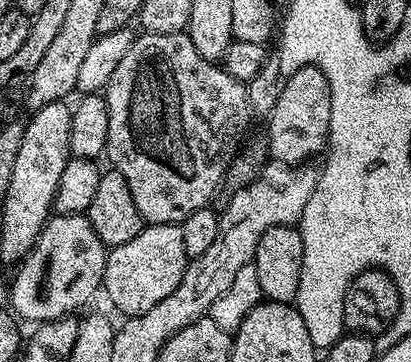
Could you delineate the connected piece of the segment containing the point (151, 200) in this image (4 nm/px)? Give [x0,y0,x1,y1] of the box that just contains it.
[104,32,252,226]

